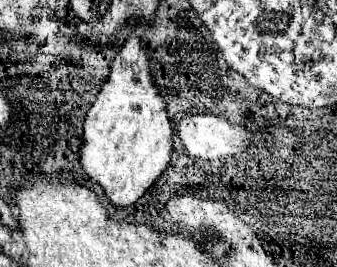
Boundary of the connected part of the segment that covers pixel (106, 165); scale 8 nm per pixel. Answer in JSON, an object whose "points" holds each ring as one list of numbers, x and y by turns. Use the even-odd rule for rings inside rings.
{"points":[[133,28,111,62,111,72,83,122,81,166,105,190,111,204,131,206,169,166,173,152,171,136,173,122,153,80,149,50]]}

